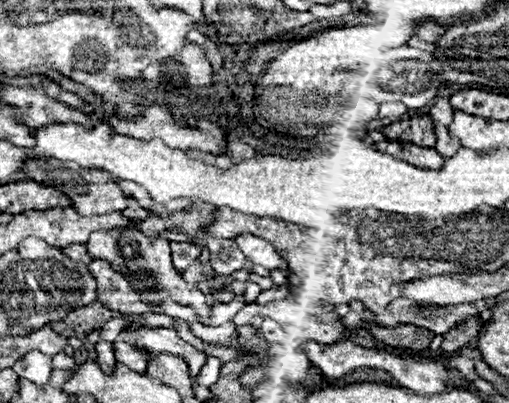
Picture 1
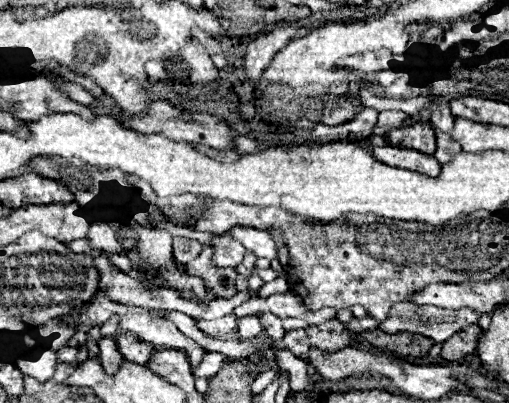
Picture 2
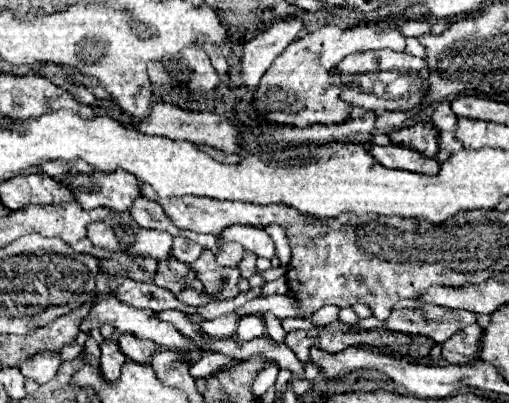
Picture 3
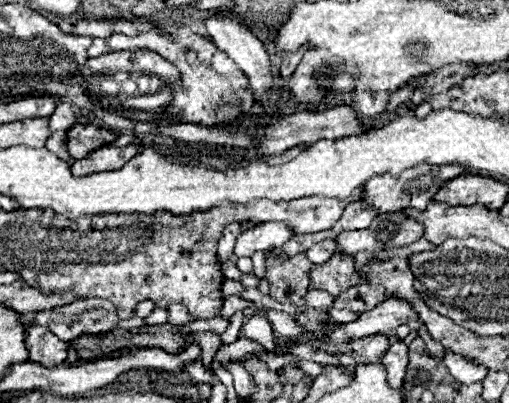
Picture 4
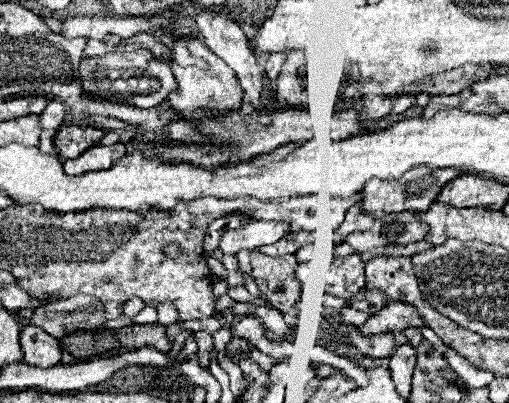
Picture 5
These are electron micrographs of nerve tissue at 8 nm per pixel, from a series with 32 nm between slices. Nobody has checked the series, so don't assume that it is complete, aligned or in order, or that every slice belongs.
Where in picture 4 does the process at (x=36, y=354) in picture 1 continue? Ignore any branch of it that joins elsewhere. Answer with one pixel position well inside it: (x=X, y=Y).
(x=465, y=372)

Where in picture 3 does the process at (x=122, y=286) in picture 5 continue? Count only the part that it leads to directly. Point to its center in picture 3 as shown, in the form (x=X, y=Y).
(x=354, y=258)

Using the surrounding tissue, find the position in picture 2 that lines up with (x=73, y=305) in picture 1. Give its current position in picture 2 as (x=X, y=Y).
(x=74, y=299)

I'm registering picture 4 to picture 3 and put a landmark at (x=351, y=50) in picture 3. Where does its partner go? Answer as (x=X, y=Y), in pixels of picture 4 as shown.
(x=157, y=50)

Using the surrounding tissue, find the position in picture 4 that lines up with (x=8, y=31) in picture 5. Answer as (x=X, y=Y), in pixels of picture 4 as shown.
(x=15, y=32)

